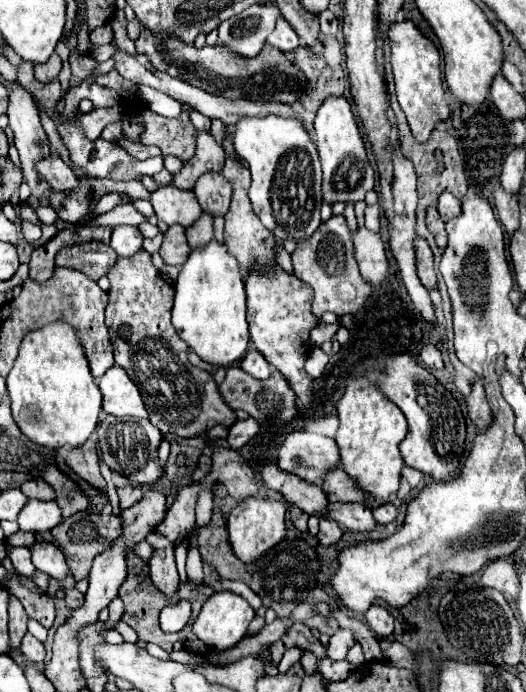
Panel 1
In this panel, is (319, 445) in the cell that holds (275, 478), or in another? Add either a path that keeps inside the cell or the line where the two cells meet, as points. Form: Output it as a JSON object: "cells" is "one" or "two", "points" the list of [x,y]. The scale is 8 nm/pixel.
{"cells":"two","points":[[276,462],[282,470],[285,470],[290,474],[299,476],[302,480],[307,480],[308,482],[310,482],[310,484],[320,485]]}

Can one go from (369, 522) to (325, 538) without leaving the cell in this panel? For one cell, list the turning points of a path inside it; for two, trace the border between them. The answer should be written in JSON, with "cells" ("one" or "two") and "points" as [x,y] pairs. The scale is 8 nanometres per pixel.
{"cells":"two","points":[[323,517],[325,519],[337,522],[338,524],[340,524],[341,527],[343,527],[344,530]]}

